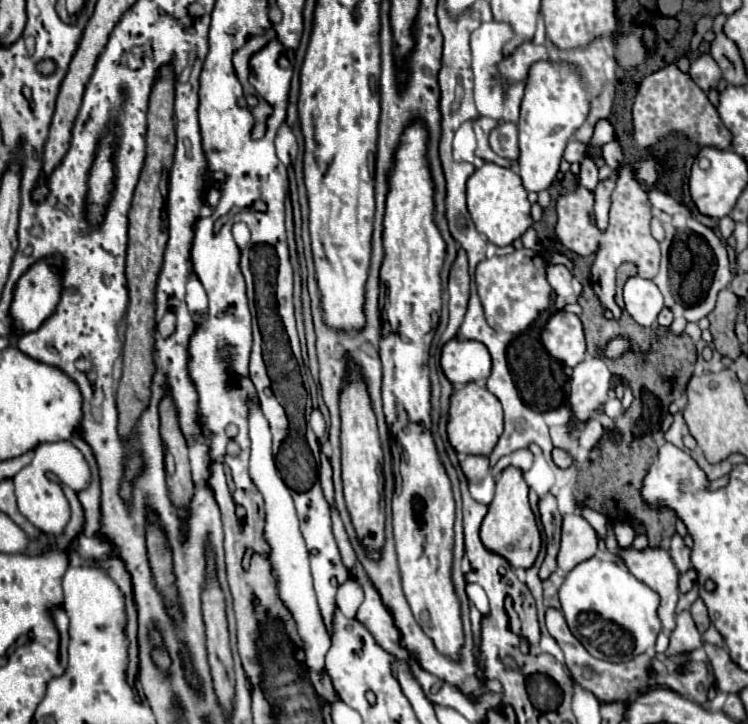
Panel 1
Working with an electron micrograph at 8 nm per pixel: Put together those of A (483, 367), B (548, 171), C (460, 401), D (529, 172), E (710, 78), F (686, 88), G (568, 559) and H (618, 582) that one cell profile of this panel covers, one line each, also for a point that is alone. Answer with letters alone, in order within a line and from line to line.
A
B D
C
E
F
G
H

